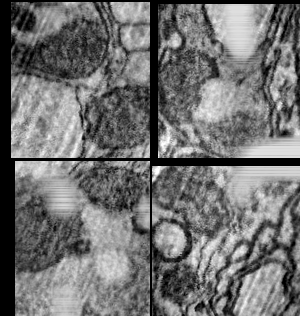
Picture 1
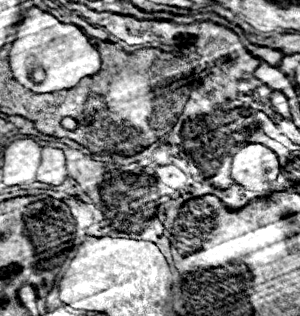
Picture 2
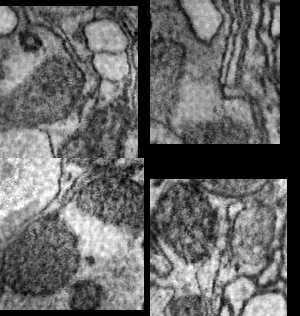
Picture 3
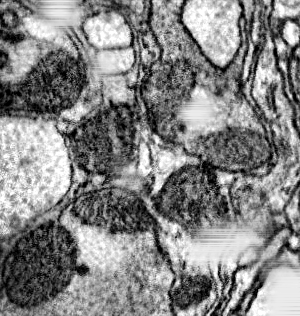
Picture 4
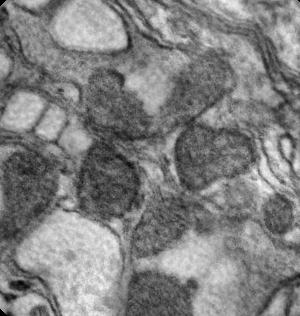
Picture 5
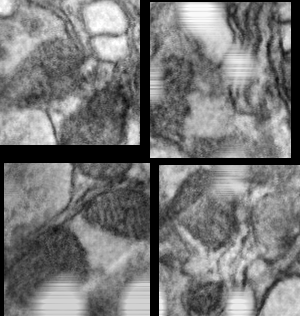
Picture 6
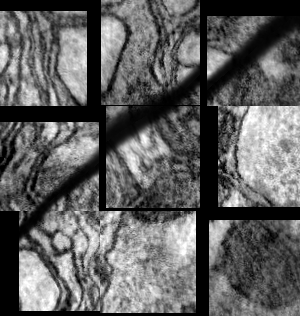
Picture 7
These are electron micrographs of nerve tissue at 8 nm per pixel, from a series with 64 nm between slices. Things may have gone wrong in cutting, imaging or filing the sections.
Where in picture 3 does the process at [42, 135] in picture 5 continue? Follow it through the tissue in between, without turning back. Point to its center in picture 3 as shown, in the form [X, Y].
[112, 67]

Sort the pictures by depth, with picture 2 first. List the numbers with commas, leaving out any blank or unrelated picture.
2, 1, 5, 4, 7, 6, 3

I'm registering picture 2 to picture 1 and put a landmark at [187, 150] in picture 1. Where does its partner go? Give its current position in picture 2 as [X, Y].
[174, 136]

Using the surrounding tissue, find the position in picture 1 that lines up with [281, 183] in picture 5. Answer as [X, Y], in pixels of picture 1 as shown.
[207, 269]

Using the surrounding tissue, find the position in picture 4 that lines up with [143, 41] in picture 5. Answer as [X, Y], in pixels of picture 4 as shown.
[235, 77]

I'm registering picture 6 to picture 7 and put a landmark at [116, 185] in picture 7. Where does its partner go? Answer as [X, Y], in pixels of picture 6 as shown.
[189, 207]

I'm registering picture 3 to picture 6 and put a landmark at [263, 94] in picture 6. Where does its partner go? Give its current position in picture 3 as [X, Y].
[251, 77]

